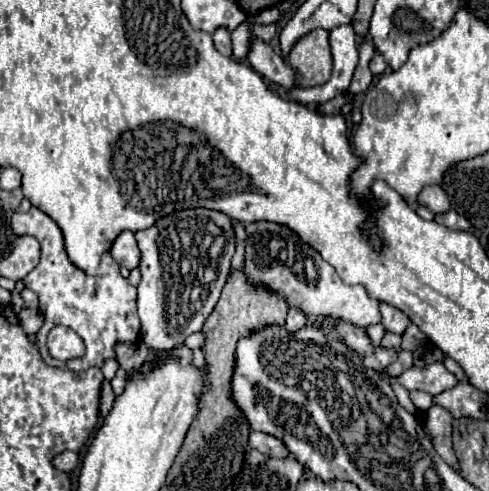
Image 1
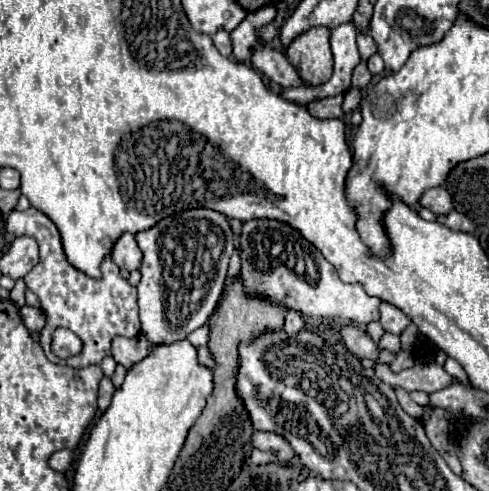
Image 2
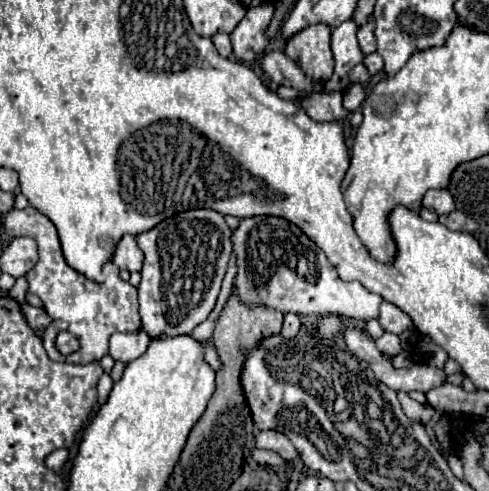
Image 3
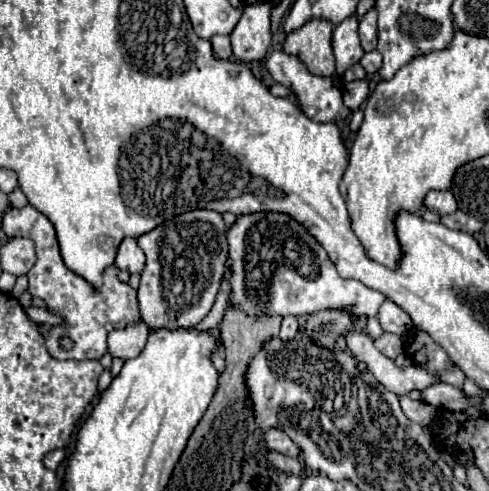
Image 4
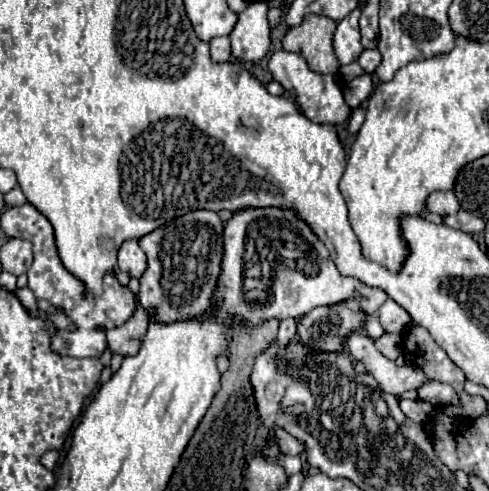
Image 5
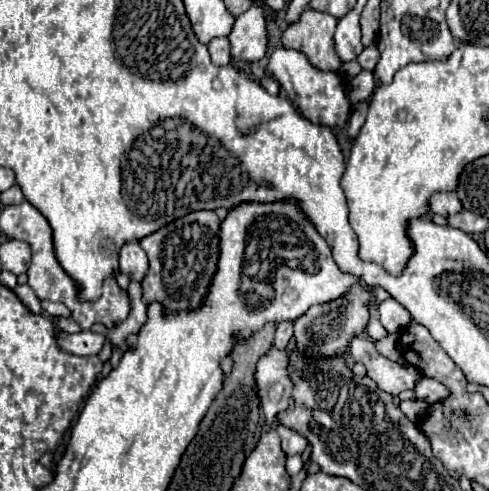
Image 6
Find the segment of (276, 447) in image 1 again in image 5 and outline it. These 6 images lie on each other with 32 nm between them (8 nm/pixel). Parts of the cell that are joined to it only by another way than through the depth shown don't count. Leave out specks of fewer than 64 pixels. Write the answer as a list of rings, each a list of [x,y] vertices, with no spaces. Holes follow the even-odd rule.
[[[274,428],[272,434],[278,438],[278,444],[280,444],[280,452],[282,454],[288,454],[288,456],[296,456],[296,454],[302,454],[304,452],[304,442],[294,438],[292,434],[288,434],[284,428]]]

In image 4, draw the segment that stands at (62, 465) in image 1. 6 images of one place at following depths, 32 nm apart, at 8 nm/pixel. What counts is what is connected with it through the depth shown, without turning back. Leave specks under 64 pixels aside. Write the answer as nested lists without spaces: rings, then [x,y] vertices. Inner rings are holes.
[[[52,450],[52,452],[48,452],[46,456],[44,456],[44,466],[46,468],[50,468],[50,470],[56,470],[58,466],[60,466],[60,462],[64,460],[64,450]]]

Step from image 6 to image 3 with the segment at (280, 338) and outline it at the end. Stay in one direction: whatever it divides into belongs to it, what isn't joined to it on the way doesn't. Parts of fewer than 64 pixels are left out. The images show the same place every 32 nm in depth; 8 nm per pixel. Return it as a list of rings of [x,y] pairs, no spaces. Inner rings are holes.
[[[286,314],[284,324],[282,324],[282,338],[294,338],[300,330],[300,318],[296,314]]]

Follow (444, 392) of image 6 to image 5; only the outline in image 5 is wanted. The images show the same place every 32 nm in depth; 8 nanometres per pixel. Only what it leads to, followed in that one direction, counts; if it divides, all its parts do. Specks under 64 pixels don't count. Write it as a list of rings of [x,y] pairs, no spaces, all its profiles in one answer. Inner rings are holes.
[[[428,380],[424,382],[418,390],[418,398],[424,402],[430,402],[432,406],[440,406],[440,404],[456,404],[458,396],[452,390],[452,386],[436,382],[436,380]]]

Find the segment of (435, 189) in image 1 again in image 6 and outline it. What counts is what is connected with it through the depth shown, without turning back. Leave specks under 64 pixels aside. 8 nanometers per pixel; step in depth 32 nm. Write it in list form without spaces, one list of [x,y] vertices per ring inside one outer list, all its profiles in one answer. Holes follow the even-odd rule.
[[[438,192],[430,198],[430,212],[442,216],[454,216],[462,210],[462,202],[456,192]]]

